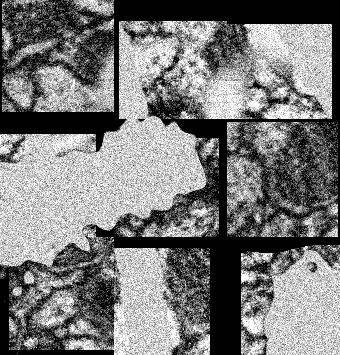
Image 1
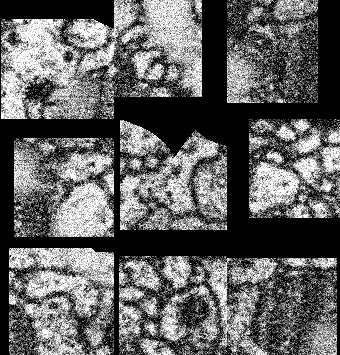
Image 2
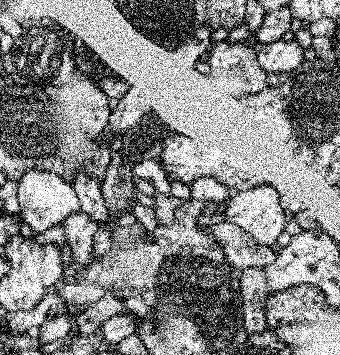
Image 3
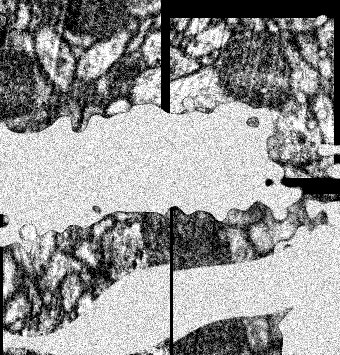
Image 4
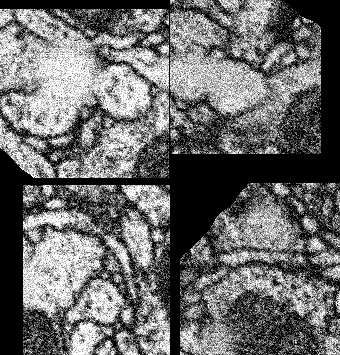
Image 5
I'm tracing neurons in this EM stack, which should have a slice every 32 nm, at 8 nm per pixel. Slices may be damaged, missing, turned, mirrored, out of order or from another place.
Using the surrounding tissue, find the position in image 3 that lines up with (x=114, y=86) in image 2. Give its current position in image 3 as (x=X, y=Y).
(x=123, y=147)

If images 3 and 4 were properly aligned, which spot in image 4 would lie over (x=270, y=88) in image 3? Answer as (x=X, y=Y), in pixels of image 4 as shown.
(x=204, y=65)

